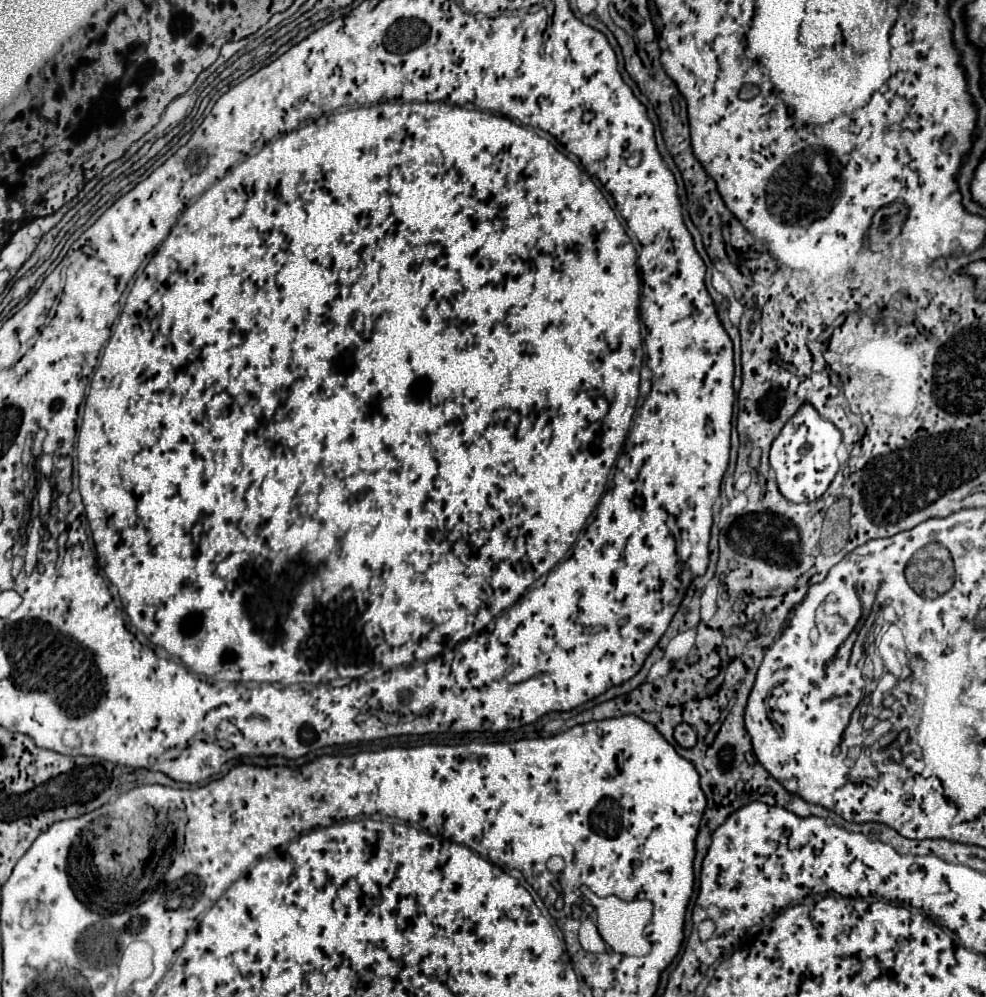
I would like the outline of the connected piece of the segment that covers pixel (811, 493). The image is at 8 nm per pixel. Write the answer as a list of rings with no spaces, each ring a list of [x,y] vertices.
[[[802,405],[798,413],[784,425],[770,449],[770,465],[776,471],[780,493],[792,503],[812,503],[824,495],[834,481],[840,461],[836,451],[842,443],[842,433],[826,419],[822,419],[812,405]]]

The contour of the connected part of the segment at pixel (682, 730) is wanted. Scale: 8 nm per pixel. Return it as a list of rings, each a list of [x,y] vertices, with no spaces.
[[[680,723],[674,731],[674,737],[682,747],[694,747],[696,745],[696,731],[688,723]]]

